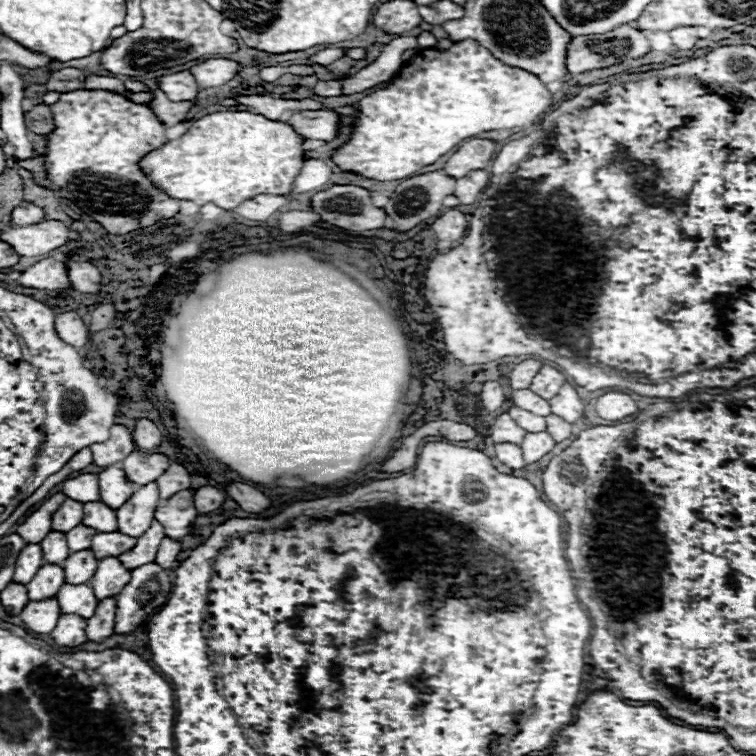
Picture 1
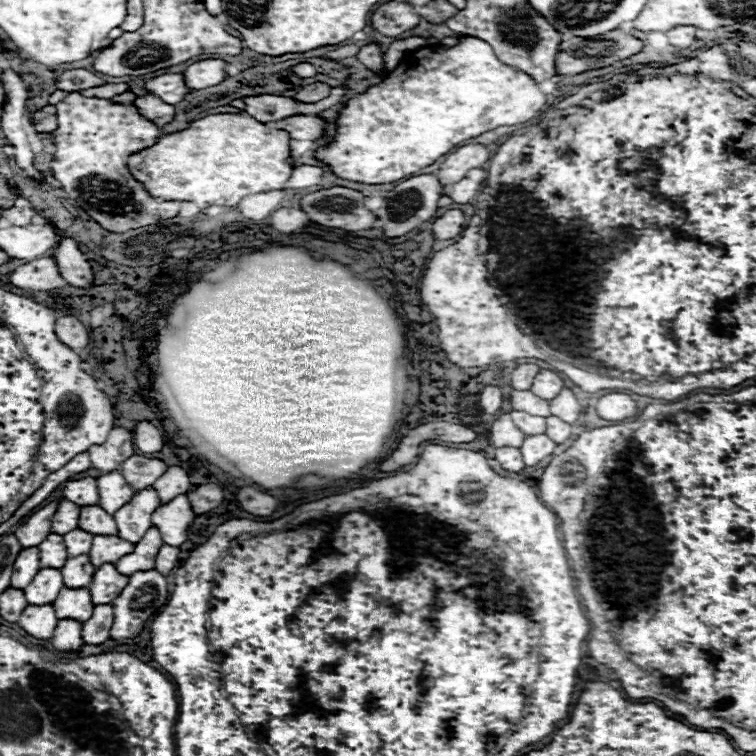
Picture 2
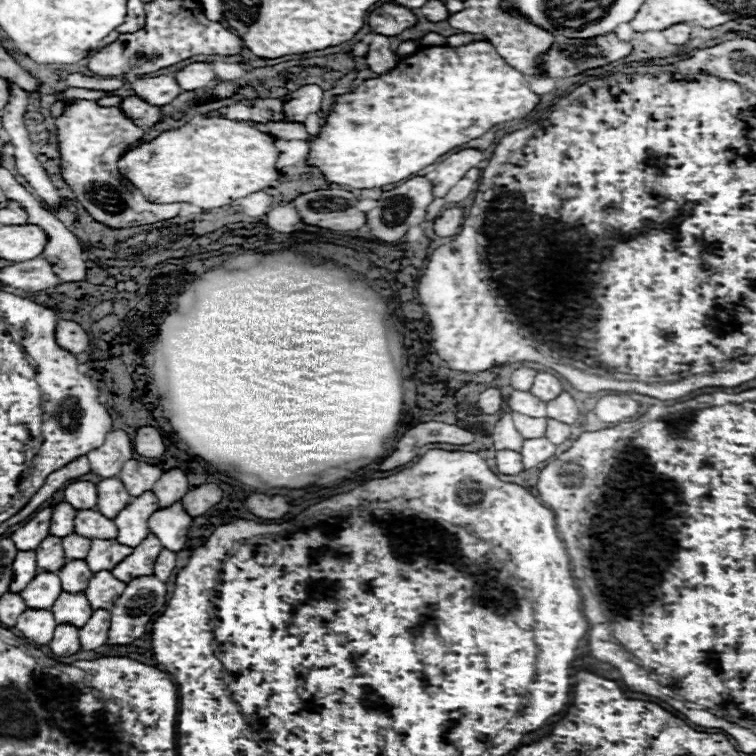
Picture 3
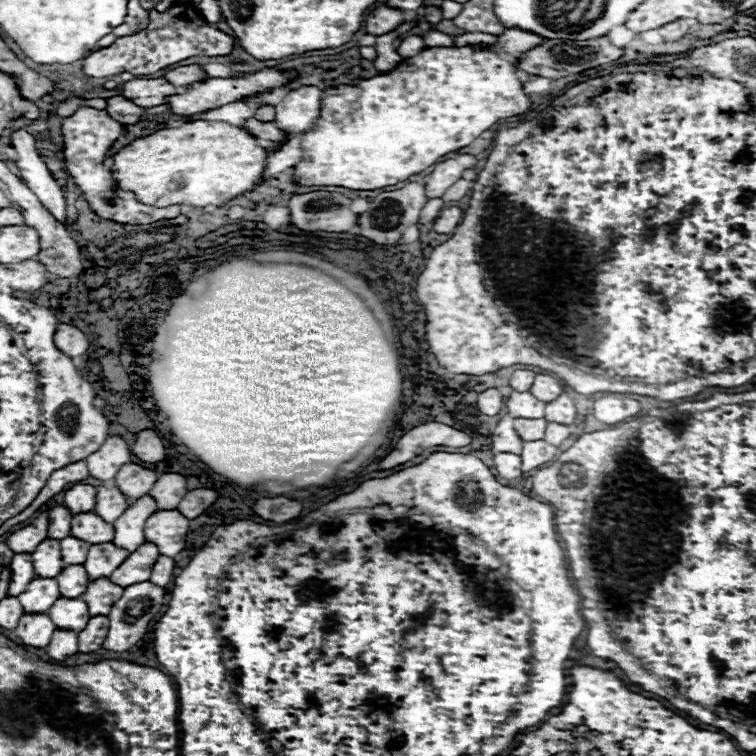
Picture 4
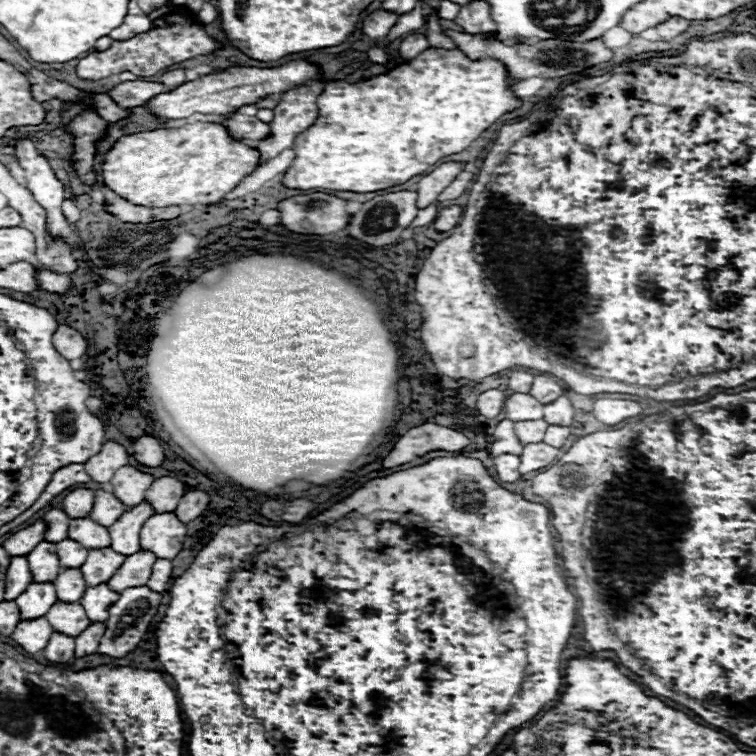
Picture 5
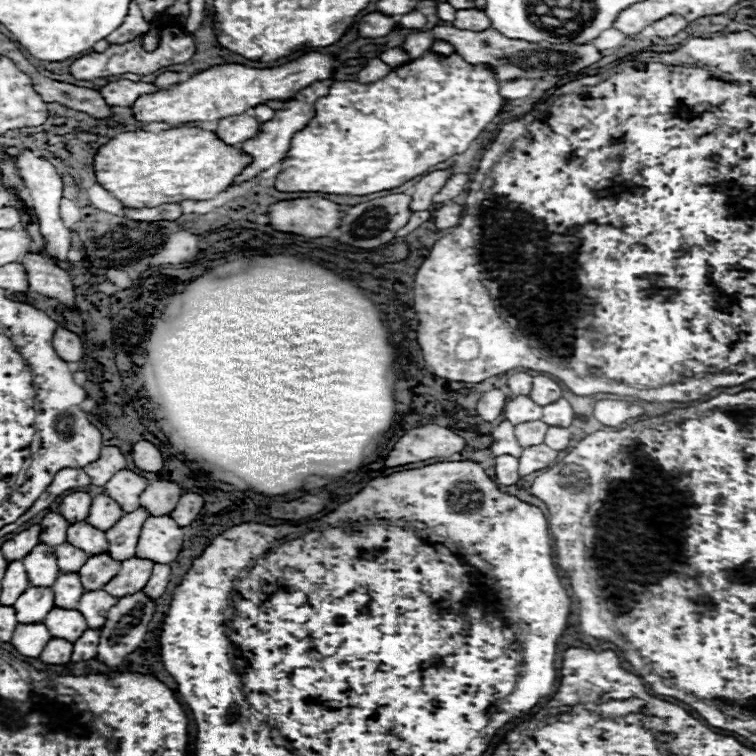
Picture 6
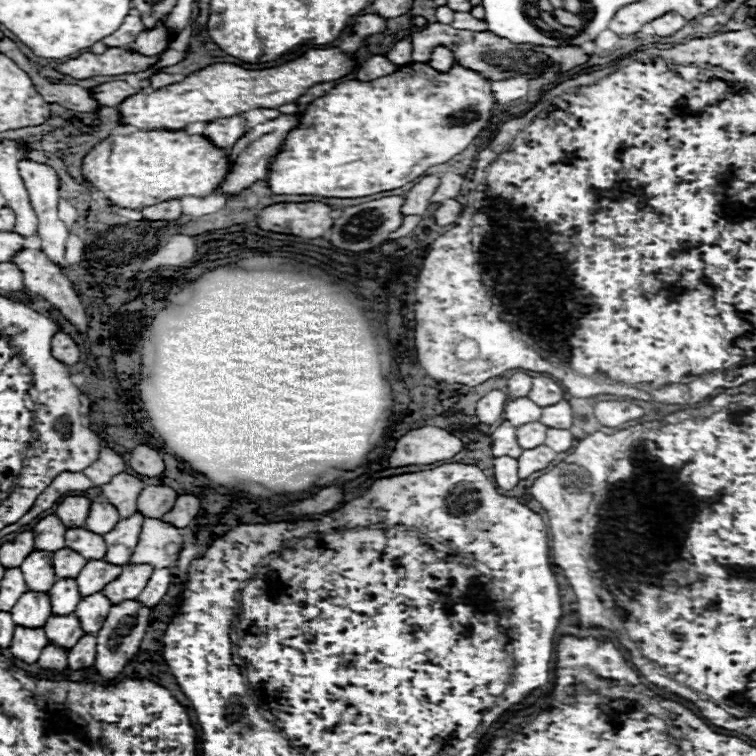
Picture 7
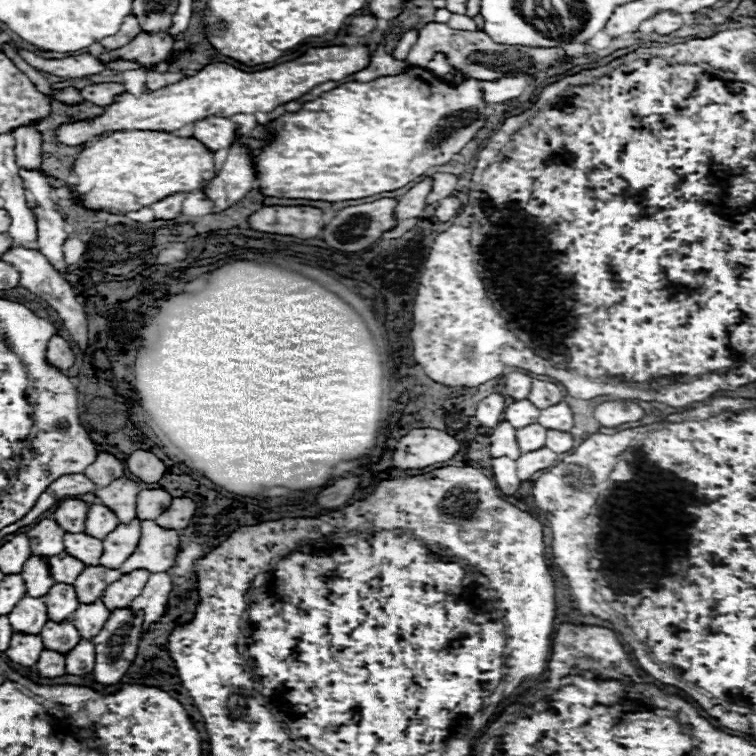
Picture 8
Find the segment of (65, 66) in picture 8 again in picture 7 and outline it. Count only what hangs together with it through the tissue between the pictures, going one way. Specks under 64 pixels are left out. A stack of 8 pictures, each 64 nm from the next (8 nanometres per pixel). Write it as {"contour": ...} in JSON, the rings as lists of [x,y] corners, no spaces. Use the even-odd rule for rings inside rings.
{"contour":[[[128,46],[124,48],[108,48],[104,54],[86,52],[78,58],[72,58],[64,64],[56,64],[54,68],[60,74],[84,80],[92,76],[114,76],[114,74],[128,74],[128,72],[144,72],[152,64],[156,64],[158,56],[142,56],[132,52]]]}

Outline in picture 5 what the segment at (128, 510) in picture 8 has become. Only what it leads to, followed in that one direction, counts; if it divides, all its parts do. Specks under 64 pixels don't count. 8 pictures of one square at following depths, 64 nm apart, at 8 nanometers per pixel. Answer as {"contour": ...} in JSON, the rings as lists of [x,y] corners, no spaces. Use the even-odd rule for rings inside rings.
{"contour":[[[124,466],[124,468],[116,470],[116,474],[110,480],[114,496],[120,502],[124,502],[124,506],[128,510],[138,506],[144,500],[144,492],[150,488],[152,482],[154,482],[154,478],[150,474],[138,472],[132,466]]]}

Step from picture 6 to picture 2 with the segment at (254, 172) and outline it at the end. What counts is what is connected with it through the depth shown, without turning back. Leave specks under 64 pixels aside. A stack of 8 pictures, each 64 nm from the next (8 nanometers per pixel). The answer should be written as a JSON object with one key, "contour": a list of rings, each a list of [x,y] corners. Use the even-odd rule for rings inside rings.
{"contour":[[[316,82],[316,84],[304,86],[304,88],[302,88],[294,98],[296,98],[296,100],[300,100],[300,102],[306,102],[306,104],[314,104],[314,102],[318,102],[318,100],[326,98],[328,94],[330,94],[330,88],[328,88],[326,84]]]}

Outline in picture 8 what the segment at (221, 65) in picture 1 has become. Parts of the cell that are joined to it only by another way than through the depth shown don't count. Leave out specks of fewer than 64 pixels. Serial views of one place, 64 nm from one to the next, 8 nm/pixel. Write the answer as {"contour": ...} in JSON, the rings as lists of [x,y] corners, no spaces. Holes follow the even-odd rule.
{"contour":[[[148,72],[148,82],[146,82],[146,88],[150,90],[150,92],[154,92],[154,90],[158,90],[158,88],[164,88],[164,86],[168,86],[170,82],[168,82],[168,76],[166,74],[160,74],[160,72]]]}

